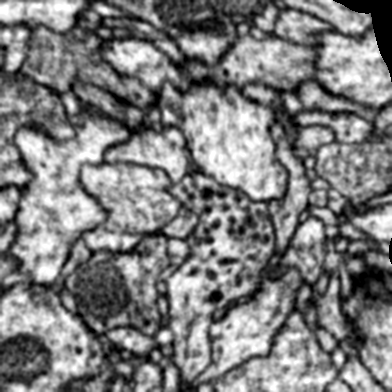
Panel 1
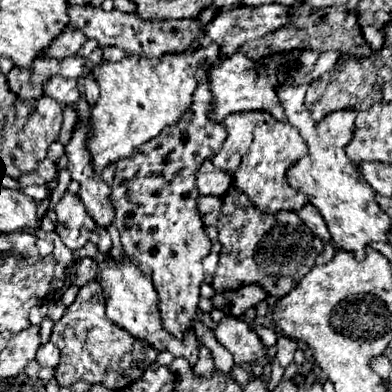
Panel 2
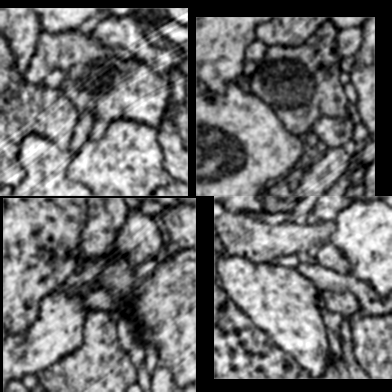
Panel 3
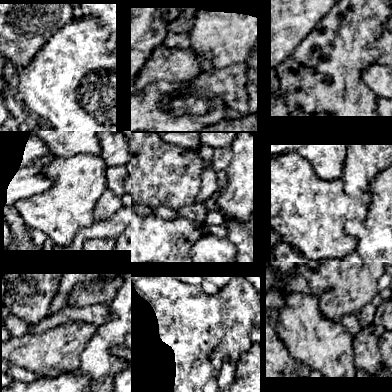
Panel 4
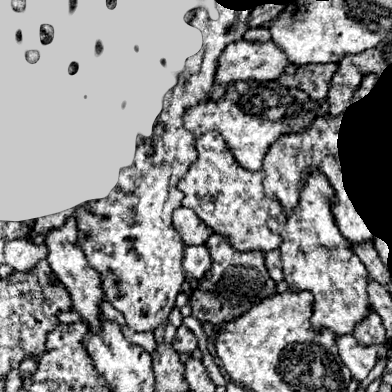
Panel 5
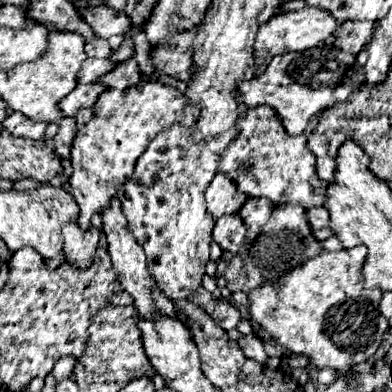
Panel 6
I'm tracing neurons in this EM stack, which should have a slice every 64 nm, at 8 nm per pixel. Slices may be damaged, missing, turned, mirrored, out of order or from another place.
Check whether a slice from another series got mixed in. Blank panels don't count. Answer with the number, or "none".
none

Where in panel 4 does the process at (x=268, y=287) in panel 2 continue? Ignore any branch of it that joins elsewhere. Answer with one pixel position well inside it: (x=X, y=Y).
(x=19, y=20)

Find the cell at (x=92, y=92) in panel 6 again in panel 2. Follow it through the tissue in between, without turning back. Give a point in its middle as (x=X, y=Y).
(x=65, y=91)

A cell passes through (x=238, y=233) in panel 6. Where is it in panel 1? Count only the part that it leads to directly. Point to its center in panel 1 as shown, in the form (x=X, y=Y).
(x=178, y=249)

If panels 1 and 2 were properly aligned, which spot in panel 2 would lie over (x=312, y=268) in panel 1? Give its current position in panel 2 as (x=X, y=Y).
(x=72, y=242)

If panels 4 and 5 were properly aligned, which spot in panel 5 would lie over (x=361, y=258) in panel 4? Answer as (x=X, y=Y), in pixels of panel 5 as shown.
(x=281, y=257)

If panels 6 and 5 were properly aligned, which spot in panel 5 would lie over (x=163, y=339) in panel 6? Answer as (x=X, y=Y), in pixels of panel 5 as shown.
(x=121, y=363)

